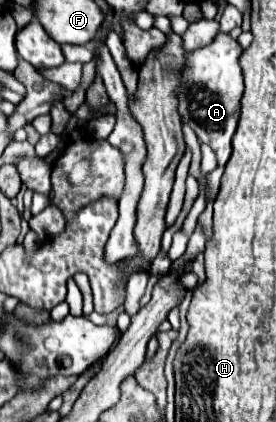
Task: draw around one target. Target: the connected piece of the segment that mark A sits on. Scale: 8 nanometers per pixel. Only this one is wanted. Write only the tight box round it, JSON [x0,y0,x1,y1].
[178,33,244,167]

